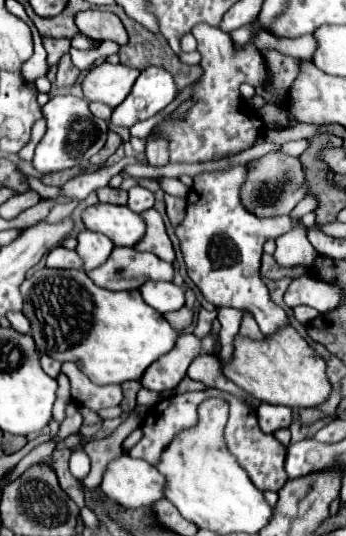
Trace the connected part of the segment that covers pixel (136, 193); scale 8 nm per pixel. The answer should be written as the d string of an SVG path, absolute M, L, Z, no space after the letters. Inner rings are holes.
M135 185L135 187L129 189L129 203L127 205L135 213L143 213L143 211L151 209L153 203L155 203L155 197L153 197L153 193L149 189L143 189L139 185Z

